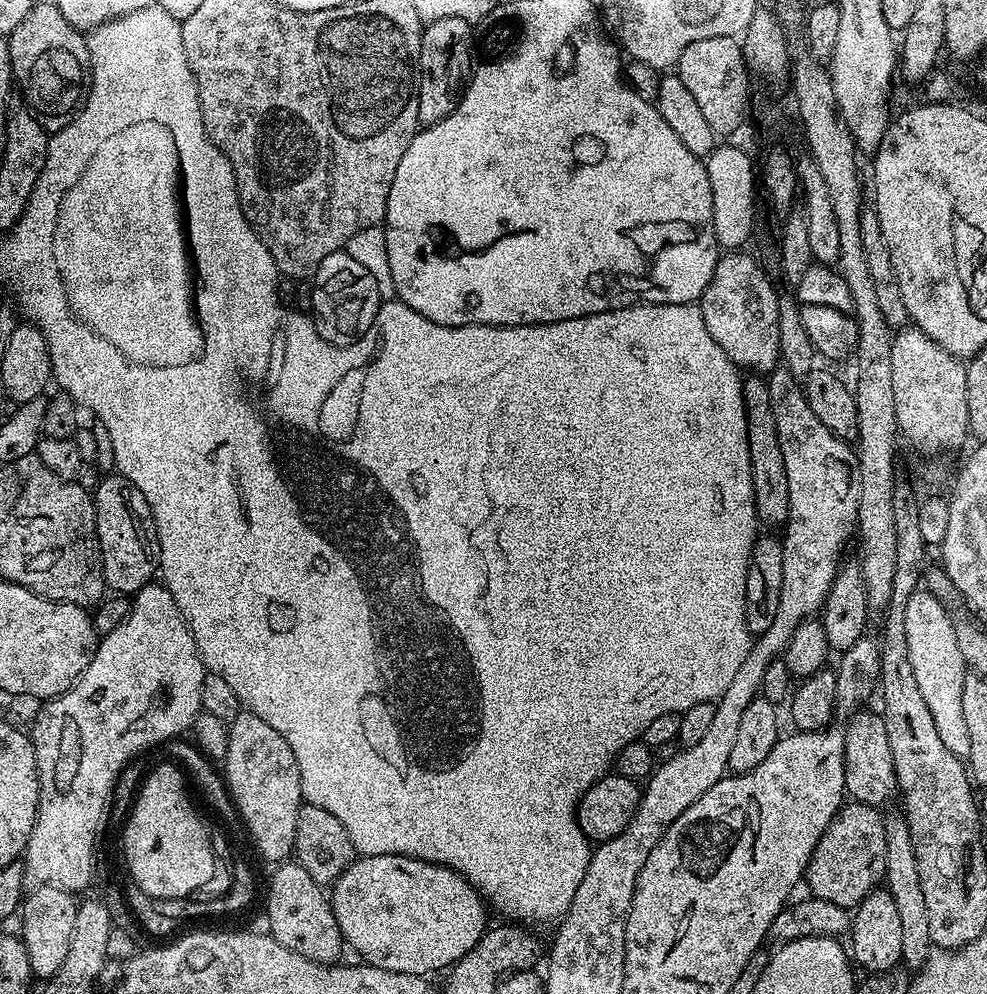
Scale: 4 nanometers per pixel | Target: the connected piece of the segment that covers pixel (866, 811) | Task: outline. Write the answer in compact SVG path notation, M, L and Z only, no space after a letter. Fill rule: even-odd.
M848 802L826 826L808 863L806 884L817 900L834 902L834 906L852 910L862 903L874 886L884 879L886 870L886 830L879 807Z

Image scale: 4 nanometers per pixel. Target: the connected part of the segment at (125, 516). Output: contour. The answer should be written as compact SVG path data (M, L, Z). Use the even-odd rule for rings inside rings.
M108 474L103 478L105 480L94 488L94 499L104 582L113 593L135 594L139 588L153 583L160 567L156 523L146 498L142 498L142 490L138 490L134 482L119 474Z

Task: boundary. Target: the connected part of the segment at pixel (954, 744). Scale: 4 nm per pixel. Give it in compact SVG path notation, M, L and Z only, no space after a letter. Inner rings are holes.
M917 590L906 602L906 643L910 650L910 666L914 666L914 679L918 682L918 691L926 702L930 715L934 718L934 727L938 730L946 750L950 754L966 758L970 754L970 734L966 734L966 717L962 715L962 682L966 675L966 665L958 650L958 640L955 638L956 624L948 617L949 609L937 597L927 590Z

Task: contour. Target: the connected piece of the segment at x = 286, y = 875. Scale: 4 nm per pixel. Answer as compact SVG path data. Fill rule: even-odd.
M284 862L275 870L272 881L268 884L268 928L267 931L277 940L282 942L294 954L302 954L319 964L335 964L341 959L340 951L345 951L344 936L340 932L338 922L334 918L331 899L326 895L325 889L302 866L295 862Z

